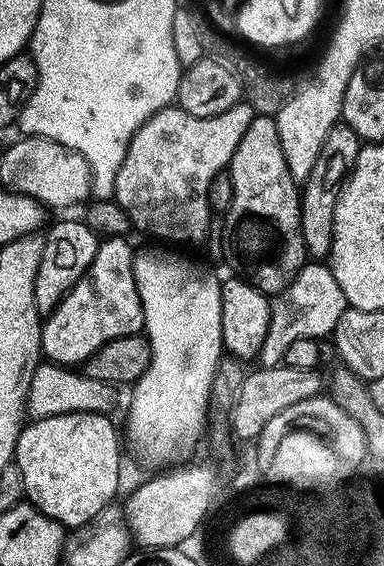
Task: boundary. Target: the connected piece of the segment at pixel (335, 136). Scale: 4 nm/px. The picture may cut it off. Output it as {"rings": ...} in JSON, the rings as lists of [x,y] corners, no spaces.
{"rings":[[[345,124],[334,126],[332,132],[328,132],[328,140],[324,140],[324,148],[320,148],[320,156],[316,158],[316,168],[312,168],[308,180],[301,189],[302,235],[307,255],[311,259],[326,260],[330,257],[339,187],[354,169],[363,145],[363,139],[359,138],[358,133],[351,126]]]}

